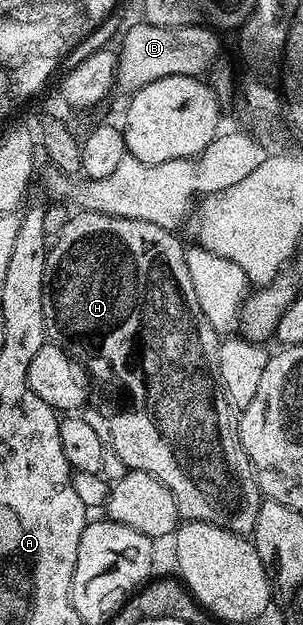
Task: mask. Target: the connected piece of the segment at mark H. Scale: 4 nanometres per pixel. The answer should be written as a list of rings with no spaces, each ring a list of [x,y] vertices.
[[[76,211],[71,220],[65,222],[61,234],[54,237],[53,243],[47,250],[43,279],[43,309],[47,339],[50,343],[61,346],[69,355],[76,357],[86,368],[87,375],[92,381],[100,380],[103,384],[111,384],[116,380],[123,387],[123,392],[127,395],[127,405],[120,412],[110,413],[109,446],[115,451],[117,458],[121,458],[124,469],[153,474],[153,478],[157,478],[157,482],[164,484],[169,494],[173,494],[173,502],[177,502],[177,510],[184,521],[205,522],[221,526],[238,536],[250,537],[257,526],[261,493],[255,481],[255,471],[249,462],[249,454],[245,454],[245,446],[241,446],[239,441],[239,429],[233,419],[232,409],[223,396],[223,387],[219,385],[217,354],[221,336],[210,324],[204,311],[201,310],[200,303],[197,302],[186,265],[185,244],[182,244],[175,235],[172,229],[153,226],[153,222],[130,220],[100,212]]]

